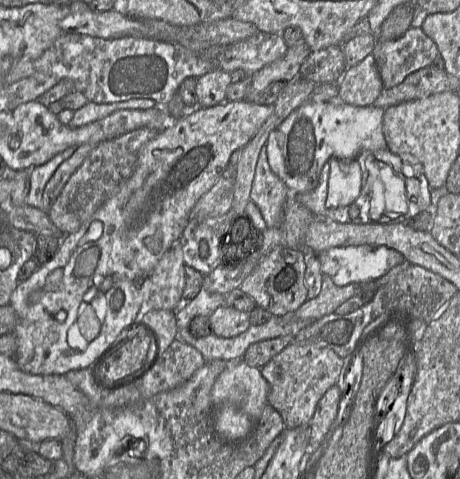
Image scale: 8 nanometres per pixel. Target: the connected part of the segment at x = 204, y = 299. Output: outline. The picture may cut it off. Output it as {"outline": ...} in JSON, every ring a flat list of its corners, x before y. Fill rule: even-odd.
{"outline":[[204,287,198,295,183,302,175,311,178,329,188,328,190,321,198,315,210,316,218,307,226,306,226,298,222,294,210,292]]}

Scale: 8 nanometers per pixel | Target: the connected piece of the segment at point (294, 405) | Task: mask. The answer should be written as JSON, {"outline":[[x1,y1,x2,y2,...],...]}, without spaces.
{"outline":[[293,342,260,368,269,385,268,404,281,415,286,429,306,426,325,392,336,385,344,359,326,346]]}

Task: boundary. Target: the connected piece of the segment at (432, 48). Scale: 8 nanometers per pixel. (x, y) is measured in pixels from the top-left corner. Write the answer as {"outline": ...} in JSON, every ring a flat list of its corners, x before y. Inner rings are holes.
{"outline":[[415,26,396,40,376,41,372,51,384,89,400,84,411,73,430,66,438,54,436,43,421,27]]}

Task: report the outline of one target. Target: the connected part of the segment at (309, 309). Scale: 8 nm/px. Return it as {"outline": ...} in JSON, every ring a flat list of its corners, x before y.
{"outline":[[323,275,320,293,313,299,308,299,294,315,302,321,315,321,328,314,335,313,336,309,346,300,354,296,362,284,348,284,337,286,332,279]]}

